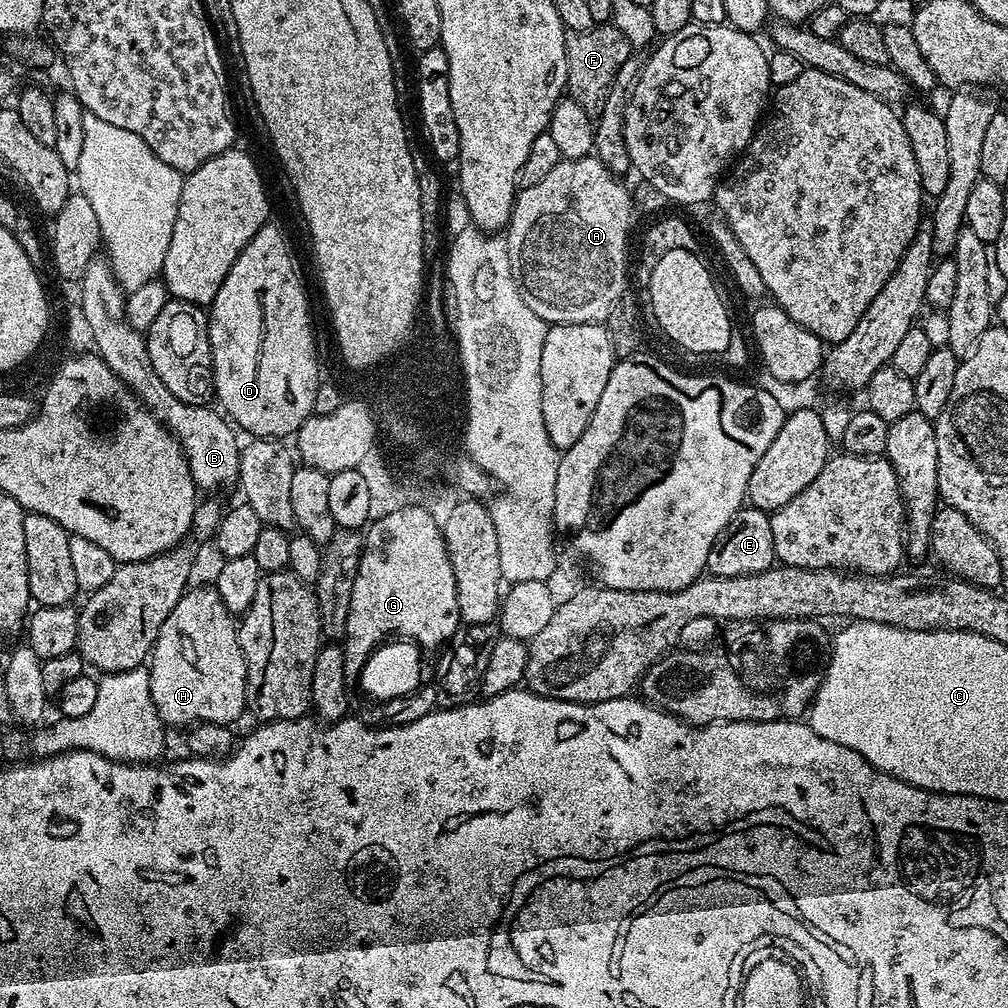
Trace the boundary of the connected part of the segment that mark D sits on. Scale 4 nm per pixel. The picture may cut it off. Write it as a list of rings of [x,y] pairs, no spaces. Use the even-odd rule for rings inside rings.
[[[275,222],[263,224],[258,230],[258,234],[254,234],[254,238],[250,238],[250,242],[242,250],[242,254],[238,254],[234,266],[230,266],[230,274],[226,274],[226,282],[222,282],[218,294],[212,299],[210,305],[208,333],[210,334],[212,369],[216,383],[214,396],[217,401],[220,399],[221,405],[219,404],[219,407],[223,409],[227,419],[237,429],[243,430],[245,428],[249,432],[248,436],[252,438],[288,438],[308,421],[309,416],[313,415],[314,398],[318,386],[322,383],[322,376],[320,376],[320,364],[316,361],[316,336],[312,333],[312,312],[308,309],[308,292],[304,289],[303,278],[300,277],[300,260],[296,257],[296,252],[292,249],[287,234]]]

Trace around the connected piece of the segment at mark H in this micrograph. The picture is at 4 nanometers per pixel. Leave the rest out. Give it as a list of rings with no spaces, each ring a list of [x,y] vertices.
[[[189,587],[178,606],[170,610],[170,618],[162,622],[162,630],[158,630],[158,638],[152,647],[147,669],[150,678],[150,698],[154,698],[154,706],[165,725],[191,726],[202,722],[228,726],[233,723],[231,720],[245,715],[248,703],[246,662],[233,613],[228,612],[226,606],[222,606],[222,598],[218,598],[215,587]]]

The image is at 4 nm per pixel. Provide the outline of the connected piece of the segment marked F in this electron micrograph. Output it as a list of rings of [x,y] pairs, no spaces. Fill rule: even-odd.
[[[612,22],[598,24],[590,30],[568,32],[564,38],[568,67],[567,95],[593,118],[602,114],[602,106],[606,106],[606,98],[610,94],[614,78],[618,70],[622,70],[622,62],[626,62],[626,58],[634,52],[627,34],[614,25]]]

